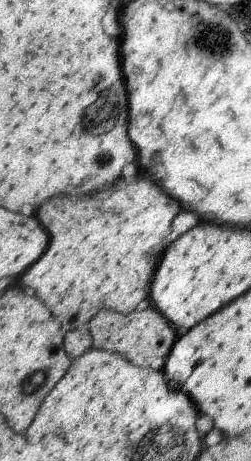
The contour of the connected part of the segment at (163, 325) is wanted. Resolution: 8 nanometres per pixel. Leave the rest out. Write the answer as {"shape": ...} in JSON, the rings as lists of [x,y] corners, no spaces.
{"shape":[[[152,304],[148,308],[133,310],[128,314],[122,314],[112,309],[101,310],[89,327],[95,340],[96,349],[127,356],[132,363],[139,367],[150,367],[154,360],[165,358],[180,334]]]}

